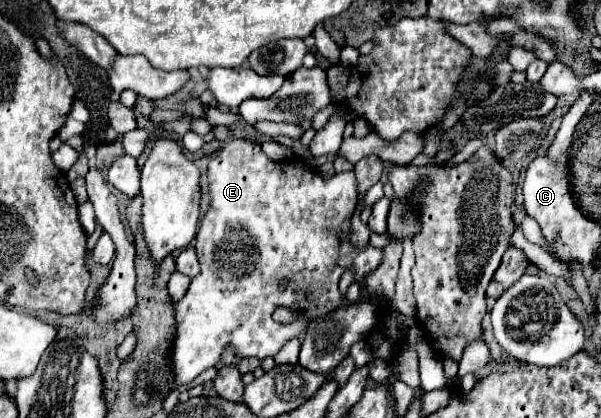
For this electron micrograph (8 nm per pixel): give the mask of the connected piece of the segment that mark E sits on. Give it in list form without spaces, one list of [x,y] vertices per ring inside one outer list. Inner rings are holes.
[[[232,139],[210,157],[206,175],[210,207],[200,221],[194,245],[202,271],[192,279],[184,299],[176,303],[178,333],[170,353],[176,375],[174,389],[218,365],[224,349],[230,345],[236,357],[274,357],[290,339],[306,331],[310,321],[324,317],[342,305],[344,297],[338,289],[338,281],[344,271],[366,273],[378,269],[382,263],[382,249],[376,249],[370,243],[364,249],[356,249],[350,241],[350,219],[358,203],[354,171],[336,173],[330,179],[324,179],[314,167],[304,165],[300,159],[274,161],[258,143]],[[284,277],[290,279],[290,285],[280,289],[278,283]],[[276,307],[286,307],[298,313],[298,317],[290,323],[278,323],[272,319]]]

